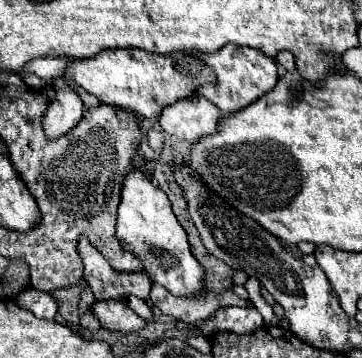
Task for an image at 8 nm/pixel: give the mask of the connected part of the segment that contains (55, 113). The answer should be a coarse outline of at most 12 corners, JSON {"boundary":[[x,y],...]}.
{"boundary":[[65,79],[43,115],[51,141],[67,135],[83,117],[83,103]]}

